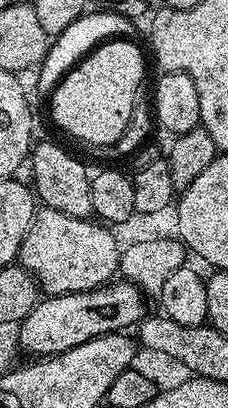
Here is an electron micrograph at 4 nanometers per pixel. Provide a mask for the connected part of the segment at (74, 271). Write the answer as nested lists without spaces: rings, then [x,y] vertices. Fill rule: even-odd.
[[[38,206],[23,237],[20,266],[37,281],[46,296],[66,295],[104,287],[118,274],[122,248],[104,222],[92,218],[76,219],[59,213],[59,209]]]

